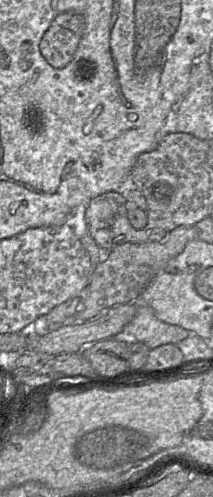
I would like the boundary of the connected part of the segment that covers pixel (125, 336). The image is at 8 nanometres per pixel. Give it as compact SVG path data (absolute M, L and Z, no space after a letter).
M137 304L132 320L114 338L128 343L142 343L149 349L166 344L177 344L195 335L193 332L160 321L146 304Z

